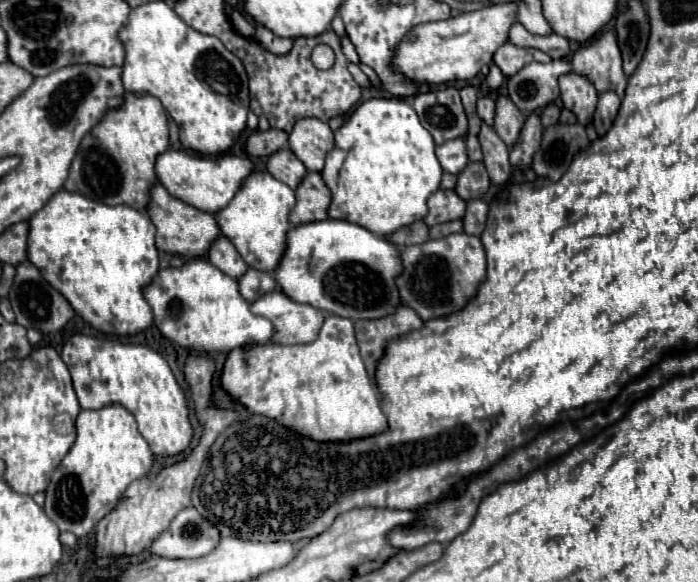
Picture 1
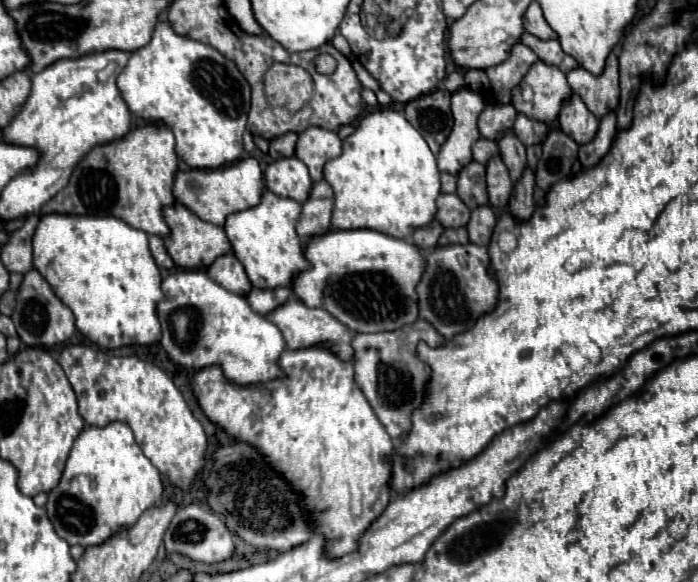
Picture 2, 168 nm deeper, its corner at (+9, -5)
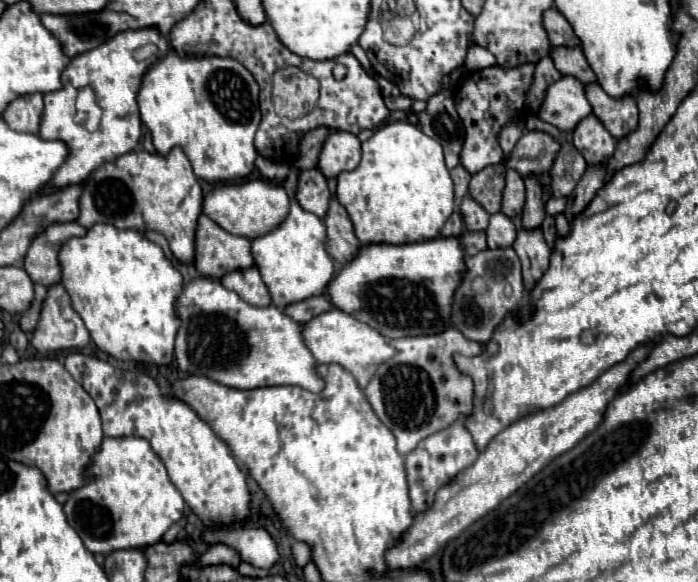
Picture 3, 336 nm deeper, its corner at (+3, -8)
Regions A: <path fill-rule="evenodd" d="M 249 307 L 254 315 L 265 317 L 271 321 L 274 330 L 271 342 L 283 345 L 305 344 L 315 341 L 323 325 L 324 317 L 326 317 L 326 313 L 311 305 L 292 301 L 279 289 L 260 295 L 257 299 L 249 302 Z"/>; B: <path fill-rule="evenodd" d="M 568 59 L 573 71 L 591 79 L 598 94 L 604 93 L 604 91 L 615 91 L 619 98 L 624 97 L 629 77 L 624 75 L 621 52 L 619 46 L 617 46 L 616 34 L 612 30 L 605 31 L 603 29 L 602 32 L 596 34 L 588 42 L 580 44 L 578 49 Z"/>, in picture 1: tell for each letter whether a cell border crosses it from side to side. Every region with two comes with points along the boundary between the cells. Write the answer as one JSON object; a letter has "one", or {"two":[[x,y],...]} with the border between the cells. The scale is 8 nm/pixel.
{"A":"one","B":"one"}

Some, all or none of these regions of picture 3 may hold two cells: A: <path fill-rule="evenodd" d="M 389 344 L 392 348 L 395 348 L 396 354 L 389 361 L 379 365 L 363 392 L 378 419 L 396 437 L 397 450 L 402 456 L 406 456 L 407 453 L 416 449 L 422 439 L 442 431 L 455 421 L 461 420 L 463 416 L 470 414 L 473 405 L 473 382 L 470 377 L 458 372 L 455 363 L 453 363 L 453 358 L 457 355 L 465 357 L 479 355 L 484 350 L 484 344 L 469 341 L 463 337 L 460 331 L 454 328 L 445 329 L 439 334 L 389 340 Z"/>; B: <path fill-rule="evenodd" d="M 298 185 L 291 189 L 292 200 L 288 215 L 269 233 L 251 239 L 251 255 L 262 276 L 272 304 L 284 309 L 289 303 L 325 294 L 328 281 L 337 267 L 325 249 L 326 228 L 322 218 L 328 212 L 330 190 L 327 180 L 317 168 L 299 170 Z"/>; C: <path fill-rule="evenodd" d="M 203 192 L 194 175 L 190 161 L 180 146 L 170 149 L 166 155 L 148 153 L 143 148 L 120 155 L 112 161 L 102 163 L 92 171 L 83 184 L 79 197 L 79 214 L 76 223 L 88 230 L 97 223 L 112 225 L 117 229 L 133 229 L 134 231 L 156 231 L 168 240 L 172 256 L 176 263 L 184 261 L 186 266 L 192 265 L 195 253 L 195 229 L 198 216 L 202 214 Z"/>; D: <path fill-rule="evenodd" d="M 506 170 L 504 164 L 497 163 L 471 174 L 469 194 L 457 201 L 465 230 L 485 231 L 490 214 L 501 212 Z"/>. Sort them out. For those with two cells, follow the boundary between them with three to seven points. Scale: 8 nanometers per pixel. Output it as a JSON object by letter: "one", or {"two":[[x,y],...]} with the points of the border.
{"A":"one","B":{"two":[[292,199],[307,210],[321,219]]},"C":"one","D":{"two":[[467,195],[471,196],[489,214]]}}

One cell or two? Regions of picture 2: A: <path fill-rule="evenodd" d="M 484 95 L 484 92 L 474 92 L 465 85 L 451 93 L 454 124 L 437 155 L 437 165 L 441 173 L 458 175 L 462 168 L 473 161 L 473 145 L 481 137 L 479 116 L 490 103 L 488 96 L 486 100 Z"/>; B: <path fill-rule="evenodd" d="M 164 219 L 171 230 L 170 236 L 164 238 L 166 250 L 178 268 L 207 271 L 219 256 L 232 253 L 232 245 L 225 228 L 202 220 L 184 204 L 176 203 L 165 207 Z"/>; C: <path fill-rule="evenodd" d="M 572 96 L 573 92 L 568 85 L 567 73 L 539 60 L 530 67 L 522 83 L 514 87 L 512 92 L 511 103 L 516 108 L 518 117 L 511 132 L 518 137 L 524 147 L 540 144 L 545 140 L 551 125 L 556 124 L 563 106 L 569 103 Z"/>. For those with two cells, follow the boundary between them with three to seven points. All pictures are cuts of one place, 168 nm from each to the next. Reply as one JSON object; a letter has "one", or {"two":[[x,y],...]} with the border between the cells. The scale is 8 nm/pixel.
{"A":"one","B":"one","C":{"two":[[518,115],[522,113],[529,119],[544,121],[550,125]]}}

